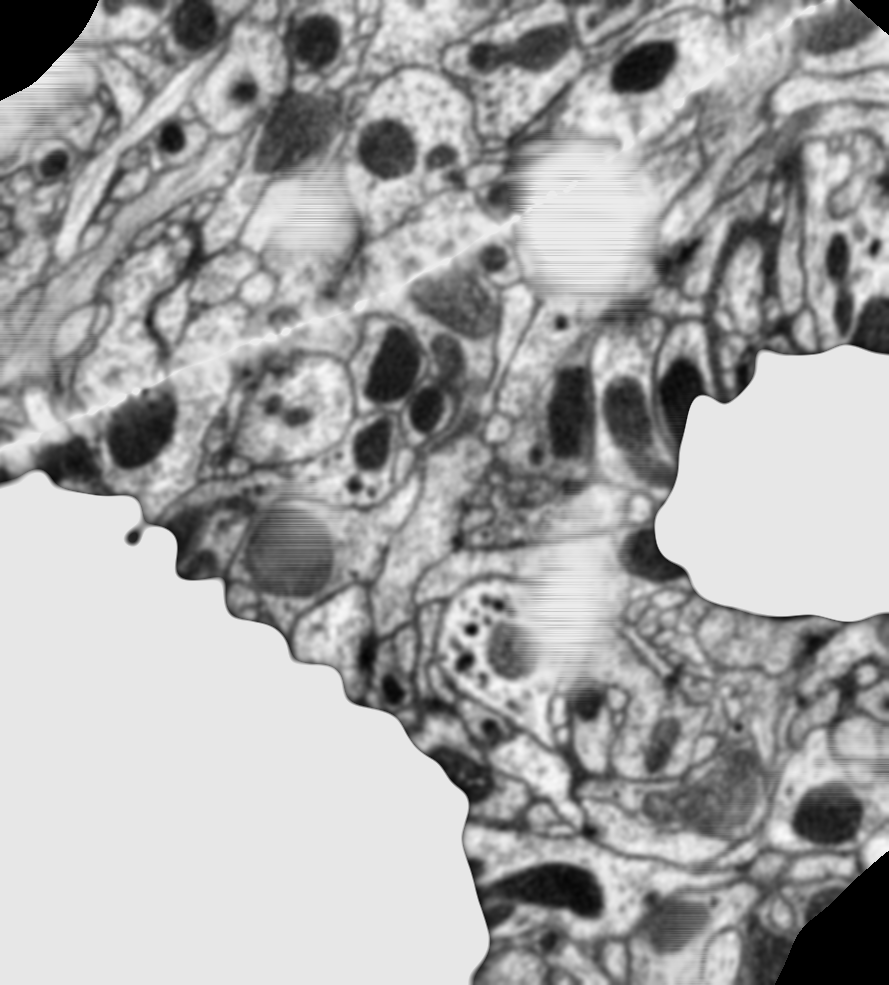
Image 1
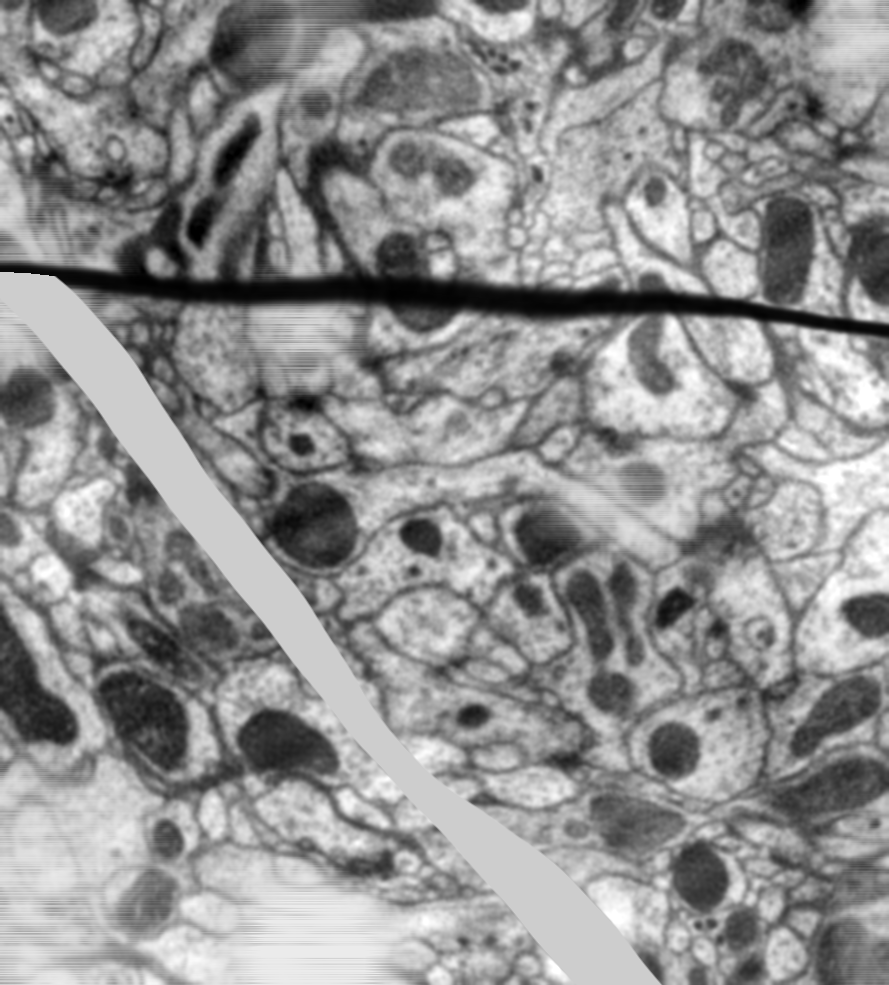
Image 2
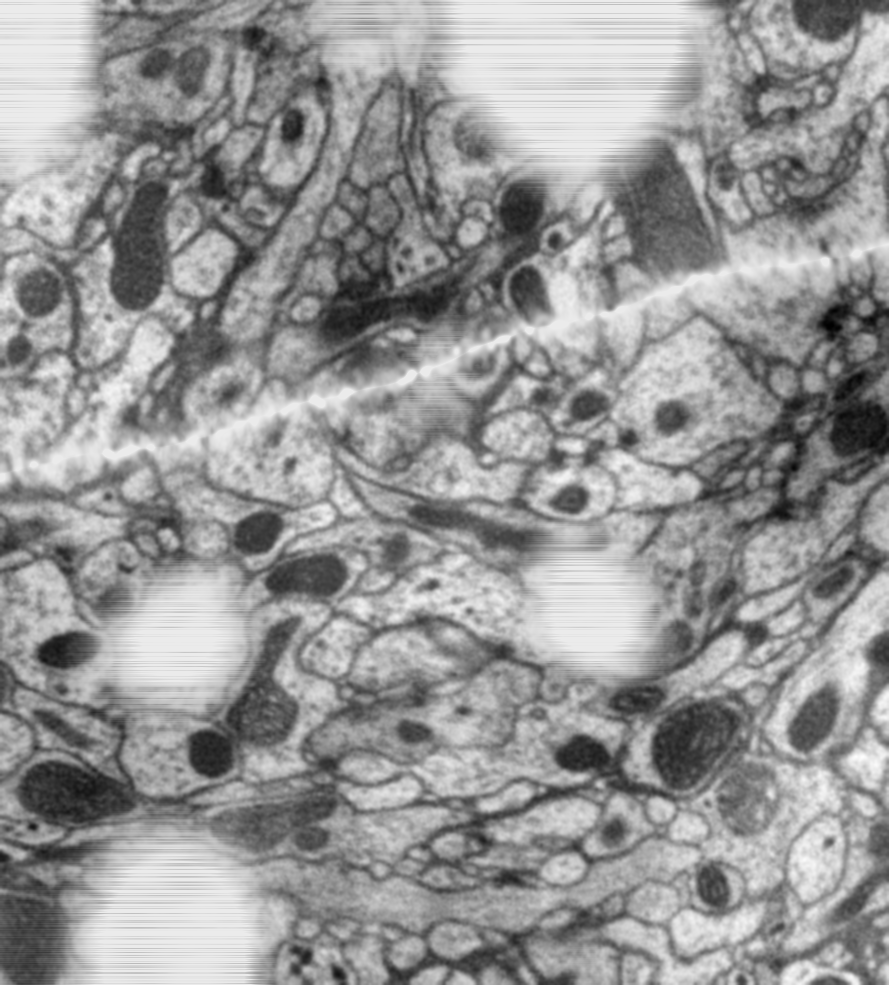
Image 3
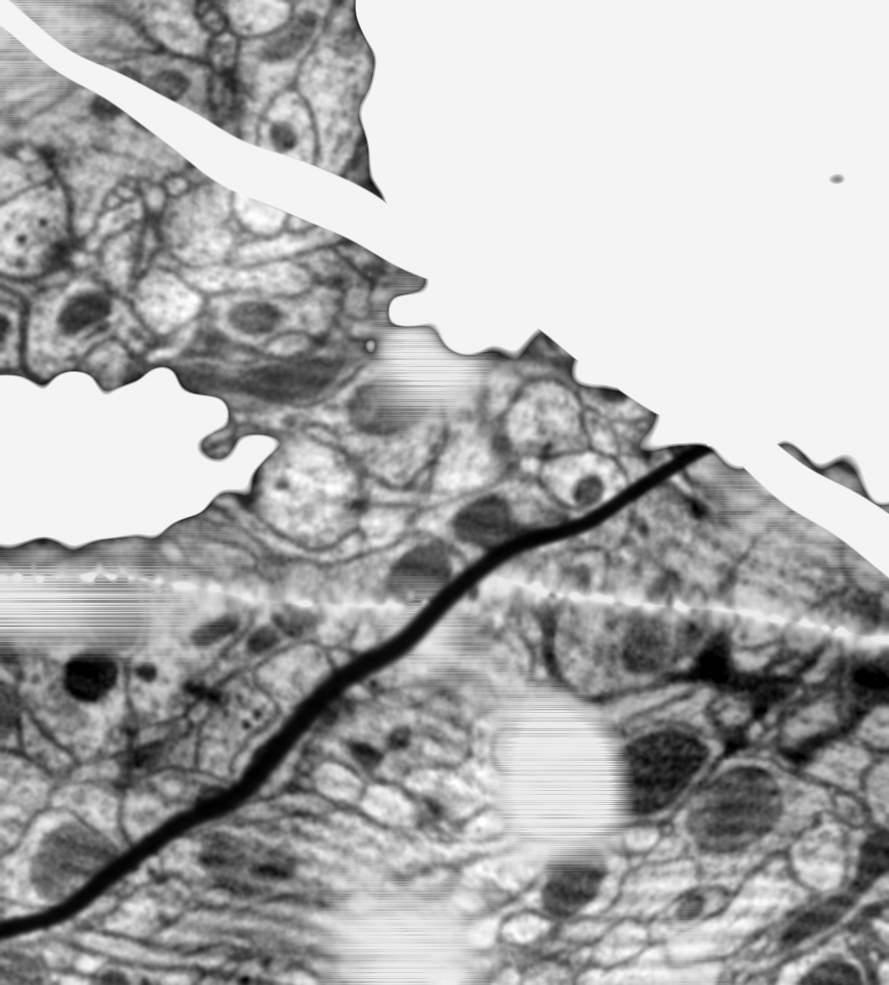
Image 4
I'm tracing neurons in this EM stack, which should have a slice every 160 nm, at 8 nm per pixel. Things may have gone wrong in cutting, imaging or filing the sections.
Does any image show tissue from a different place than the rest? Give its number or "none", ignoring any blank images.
none

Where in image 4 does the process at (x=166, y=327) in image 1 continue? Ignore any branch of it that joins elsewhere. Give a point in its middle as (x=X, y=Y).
(x=490, y=821)

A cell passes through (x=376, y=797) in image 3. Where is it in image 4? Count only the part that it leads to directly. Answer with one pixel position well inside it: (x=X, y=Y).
(x=390, y=806)

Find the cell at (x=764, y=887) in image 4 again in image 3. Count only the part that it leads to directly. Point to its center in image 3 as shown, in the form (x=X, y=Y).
(x=690, y=933)

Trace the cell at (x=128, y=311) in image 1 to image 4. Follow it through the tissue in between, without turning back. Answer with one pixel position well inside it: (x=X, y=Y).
(x=517, y=871)

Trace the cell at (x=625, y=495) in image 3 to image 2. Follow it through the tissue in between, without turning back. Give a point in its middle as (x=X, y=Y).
(x=318, y=523)

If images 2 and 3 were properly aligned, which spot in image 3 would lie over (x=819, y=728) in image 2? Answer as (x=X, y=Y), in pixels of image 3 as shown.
(x=80, y=742)

